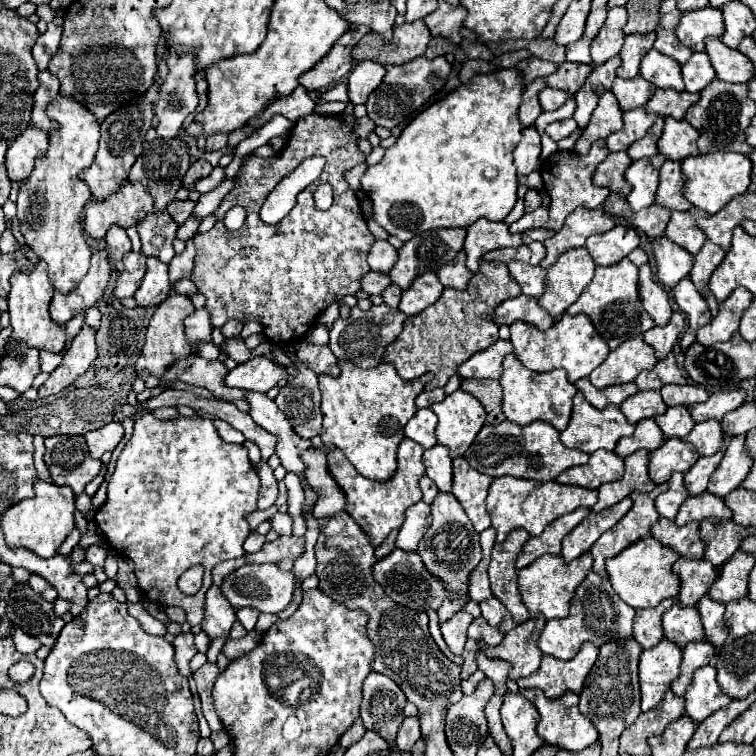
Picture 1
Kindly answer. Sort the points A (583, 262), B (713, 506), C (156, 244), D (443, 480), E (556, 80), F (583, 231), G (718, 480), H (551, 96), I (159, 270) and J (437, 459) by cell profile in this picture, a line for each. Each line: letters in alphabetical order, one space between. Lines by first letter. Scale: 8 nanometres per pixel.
A
B
C
D J
E
F
G
H
I

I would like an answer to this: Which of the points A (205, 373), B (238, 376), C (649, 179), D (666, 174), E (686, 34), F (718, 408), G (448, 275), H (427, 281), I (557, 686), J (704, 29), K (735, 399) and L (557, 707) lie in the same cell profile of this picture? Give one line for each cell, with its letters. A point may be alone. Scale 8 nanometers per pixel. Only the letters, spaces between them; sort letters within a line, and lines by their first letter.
A
B
C
D
E J
F K
G
H
I
L

